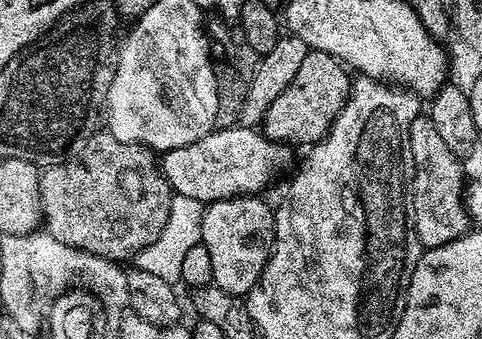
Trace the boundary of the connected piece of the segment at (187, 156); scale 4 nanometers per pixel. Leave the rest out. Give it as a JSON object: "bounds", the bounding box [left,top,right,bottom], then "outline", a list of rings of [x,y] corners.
{"bounds":[161,128,292,206],"outline":[[[216,128],[189,146],[162,153],[161,167],[172,193],[196,199],[206,206],[234,196],[262,193],[262,188],[269,187],[274,176],[292,167],[291,152],[288,145],[268,140],[262,131],[255,128]]]}

